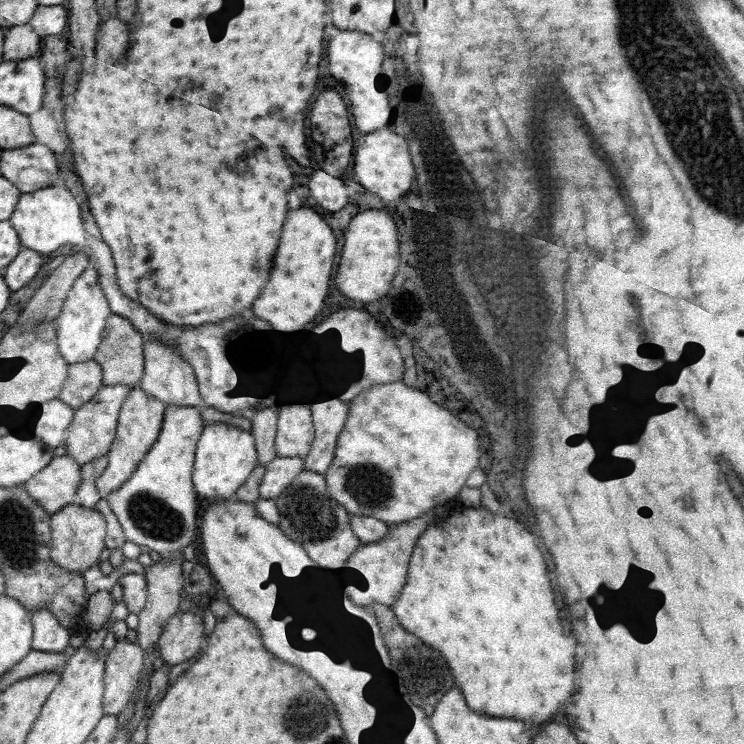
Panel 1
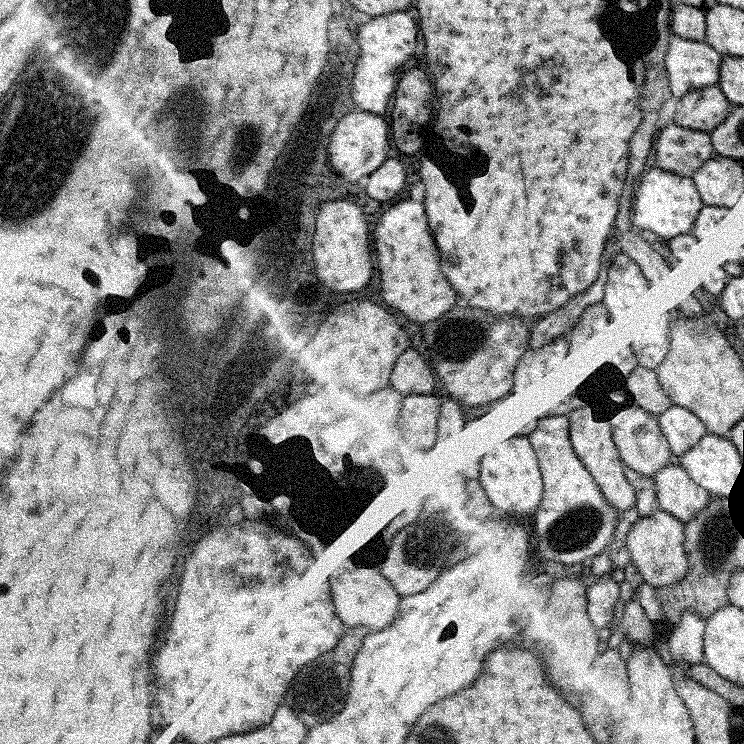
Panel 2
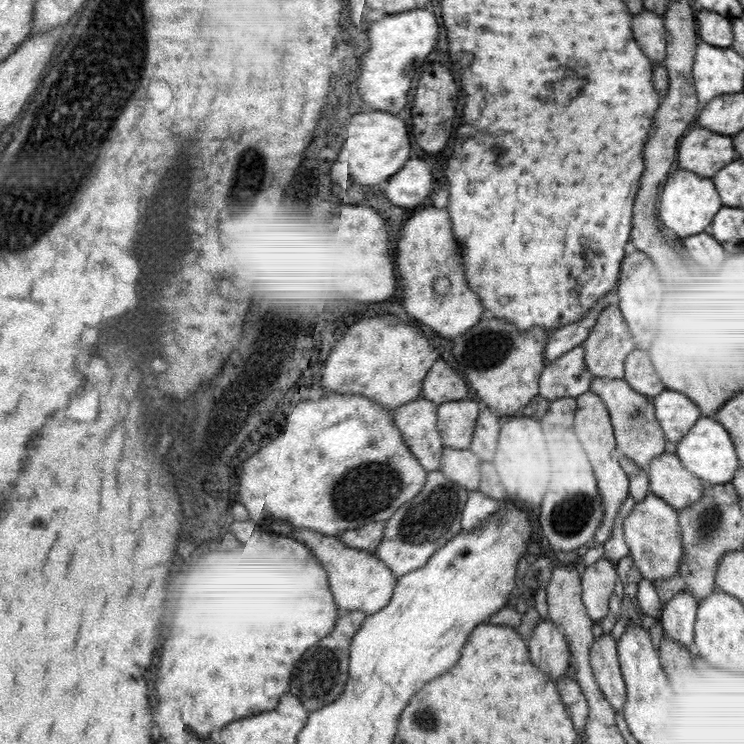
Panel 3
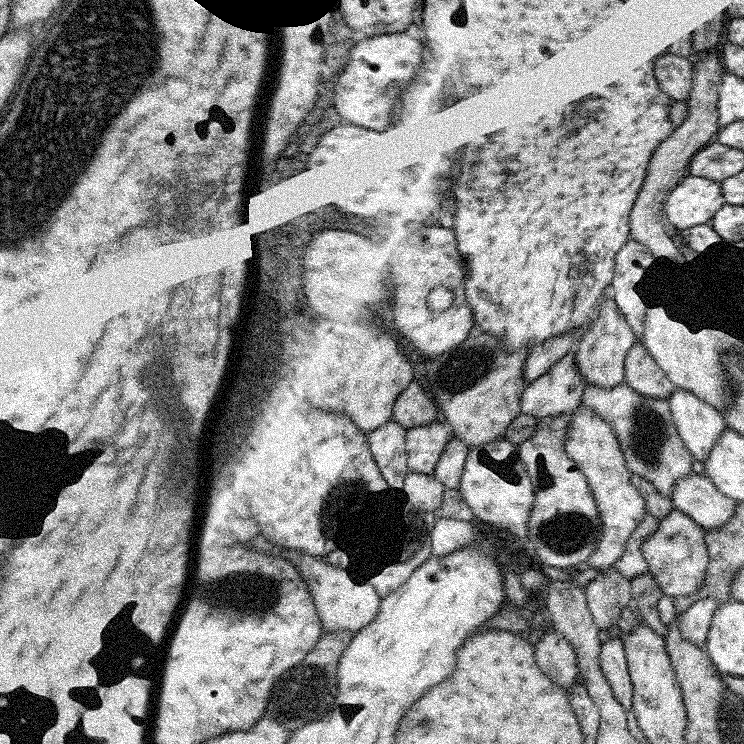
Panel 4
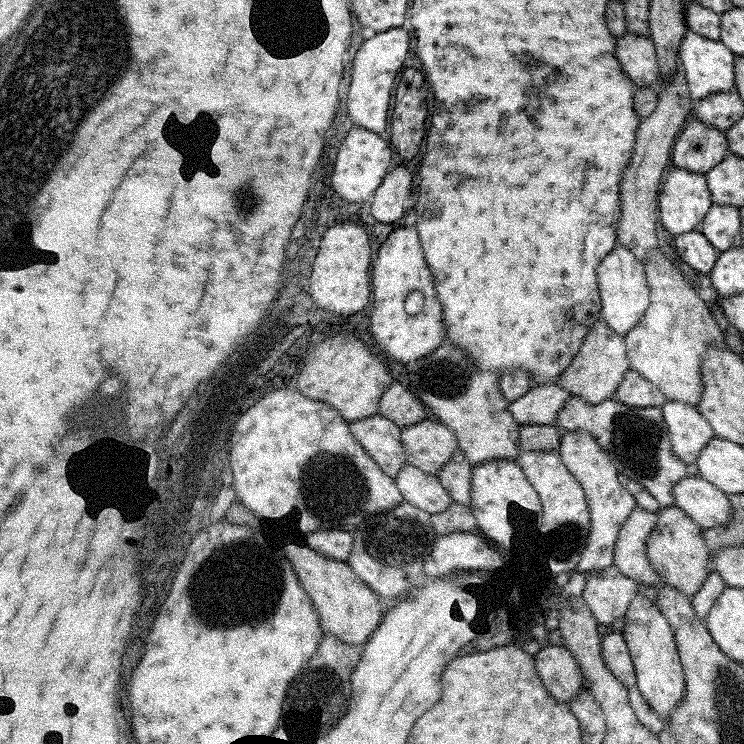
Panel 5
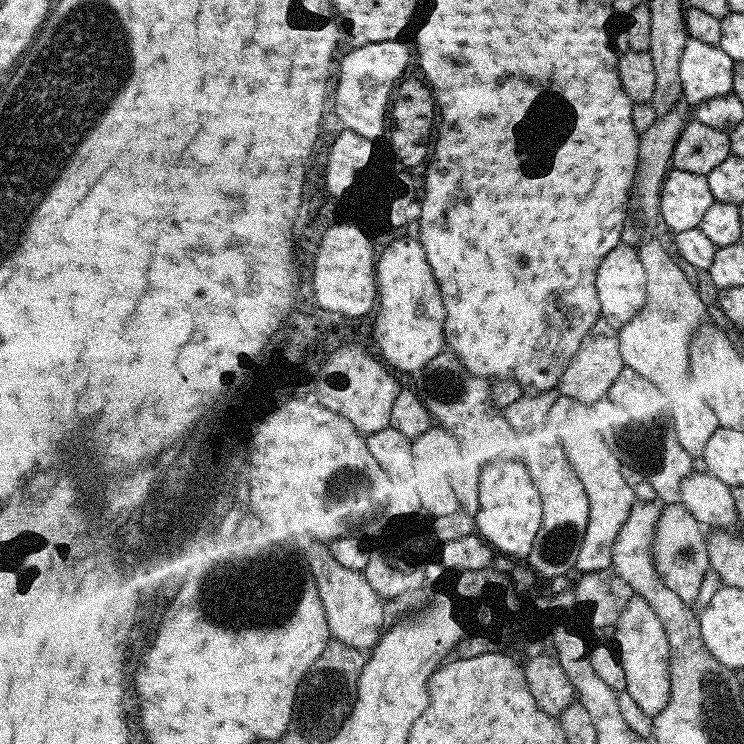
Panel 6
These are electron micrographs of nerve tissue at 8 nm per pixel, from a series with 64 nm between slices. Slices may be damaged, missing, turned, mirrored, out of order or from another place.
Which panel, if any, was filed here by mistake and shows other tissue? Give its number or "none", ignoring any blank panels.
none

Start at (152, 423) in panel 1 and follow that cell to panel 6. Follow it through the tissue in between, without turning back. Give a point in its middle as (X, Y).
(612, 502)

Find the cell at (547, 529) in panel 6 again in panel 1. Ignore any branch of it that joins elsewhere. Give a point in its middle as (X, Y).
(156, 505)

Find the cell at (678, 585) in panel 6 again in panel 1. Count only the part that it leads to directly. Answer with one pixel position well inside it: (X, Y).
(76, 532)

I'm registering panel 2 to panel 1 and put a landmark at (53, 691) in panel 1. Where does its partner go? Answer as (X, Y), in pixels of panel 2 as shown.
(683, 705)

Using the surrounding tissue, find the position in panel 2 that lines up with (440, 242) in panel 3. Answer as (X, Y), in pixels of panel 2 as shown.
(412, 234)

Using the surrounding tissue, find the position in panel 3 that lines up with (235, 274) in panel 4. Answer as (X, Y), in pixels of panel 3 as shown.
(208, 274)

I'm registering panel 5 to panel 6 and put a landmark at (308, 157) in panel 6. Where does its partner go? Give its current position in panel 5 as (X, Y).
(318, 156)

